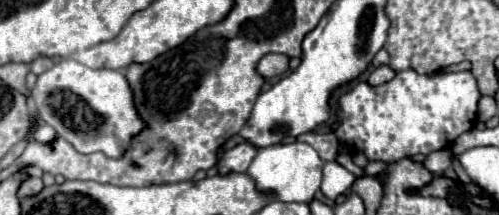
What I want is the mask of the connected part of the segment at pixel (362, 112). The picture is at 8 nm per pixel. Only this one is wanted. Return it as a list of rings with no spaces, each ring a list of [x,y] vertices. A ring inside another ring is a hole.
[[[405,69],[405,71],[397,71],[391,81],[379,87],[373,87],[367,81],[361,81],[351,91],[343,93],[337,103],[339,127],[335,129],[335,135],[347,149],[363,153],[367,161],[393,163],[407,155],[429,155],[433,151],[449,149],[461,133],[475,127],[479,99],[481,99],[481,93],[477,87],[477,79],[473,77],[471,71],[419,75],[413,69]]]

